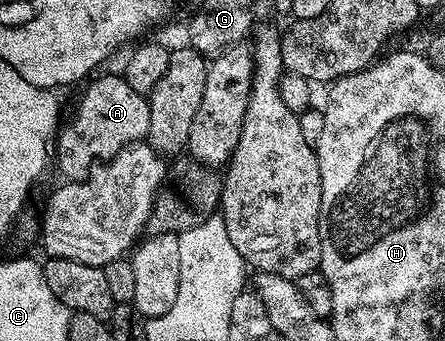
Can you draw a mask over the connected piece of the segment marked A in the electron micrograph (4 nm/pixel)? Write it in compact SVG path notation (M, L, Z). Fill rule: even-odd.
M119 73L104 74L91 82L83 87L84 95L80 98L76 118L63 123L54 144L55 165L56 162L60 165L61 172L65 174L63 177L70 182L83 182L93 164L108 162L133 142L147 139L150 128L147 97L134 92L123 76Z

